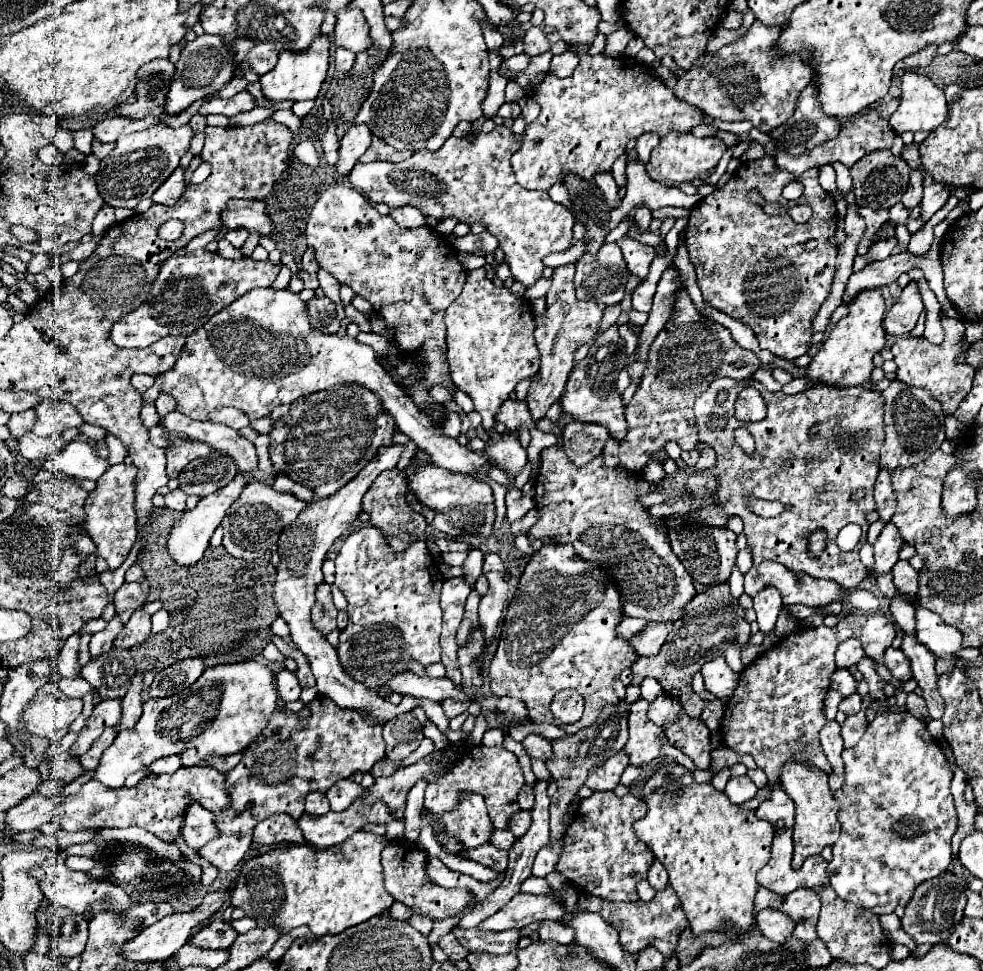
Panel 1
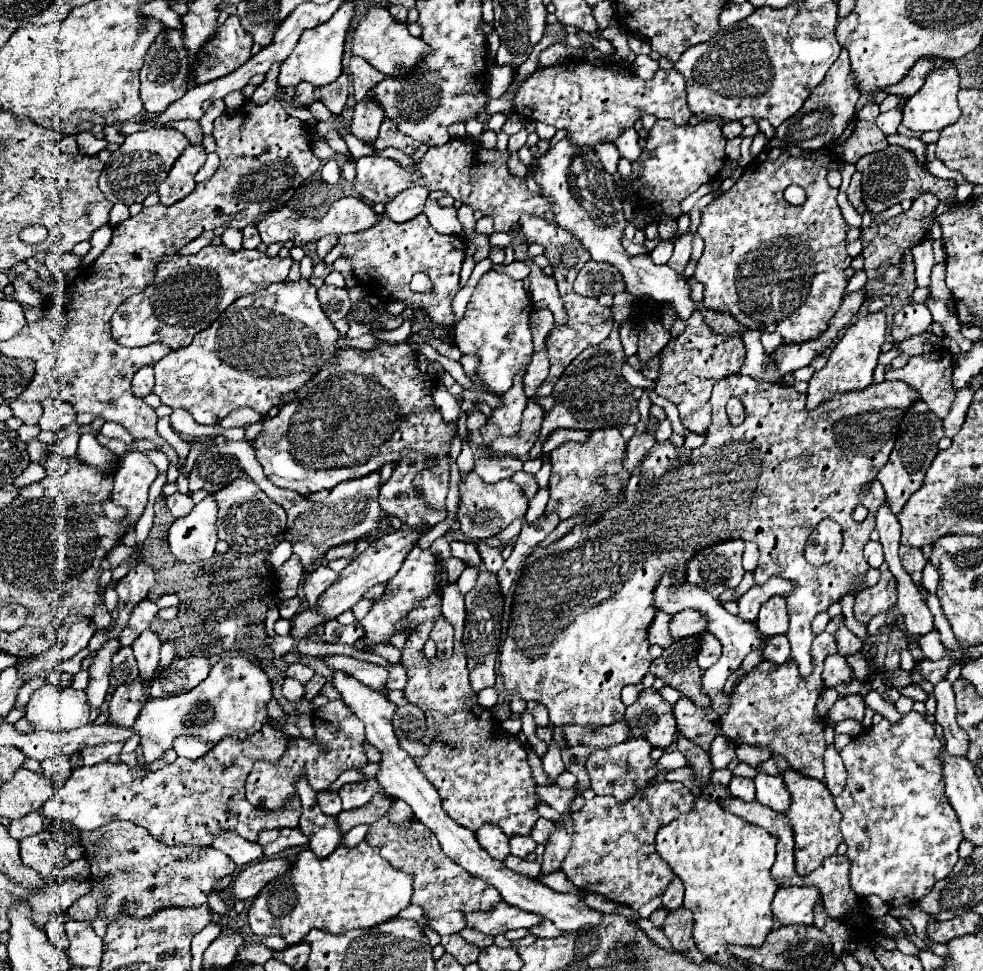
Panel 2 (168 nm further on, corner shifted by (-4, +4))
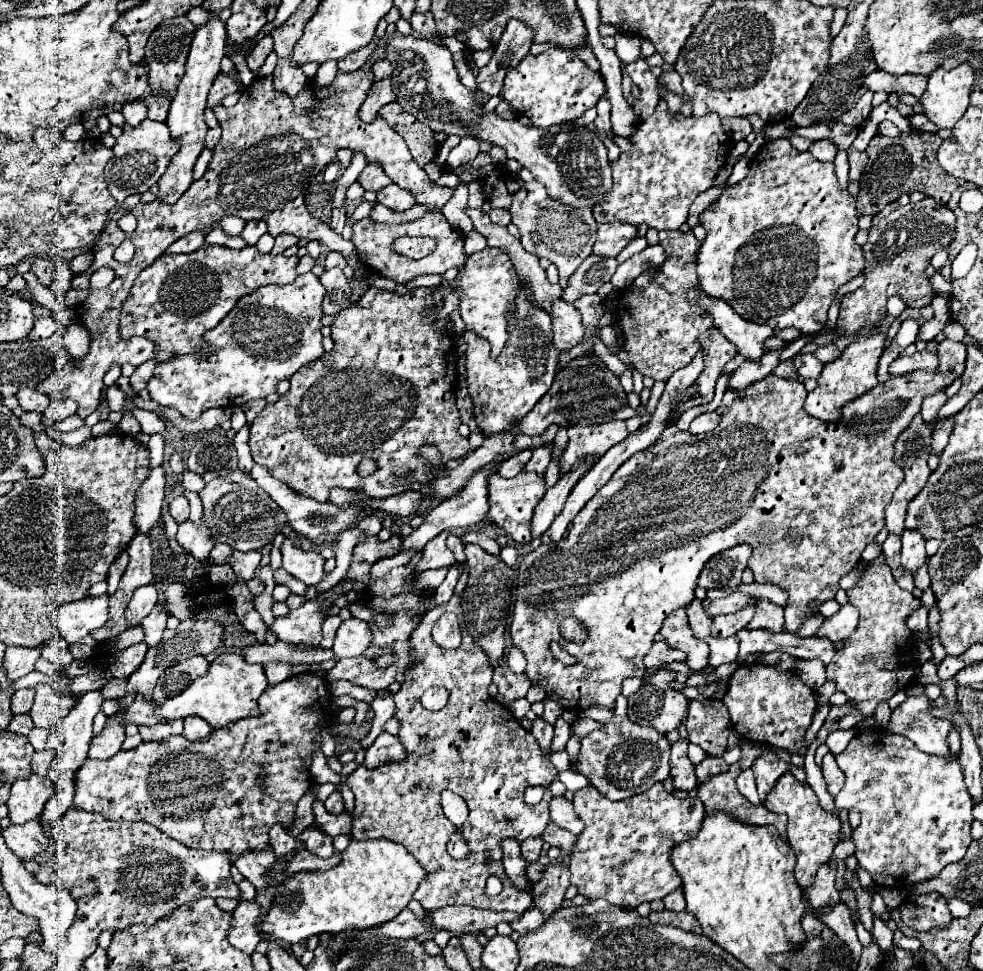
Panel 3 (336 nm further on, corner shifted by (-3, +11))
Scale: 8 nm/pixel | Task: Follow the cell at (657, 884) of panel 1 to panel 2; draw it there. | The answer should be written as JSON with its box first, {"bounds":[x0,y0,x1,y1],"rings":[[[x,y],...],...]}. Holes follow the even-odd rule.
{"bounds":[662,875,684,911],"rings":[[[674,875],[668,889],[664,891],[662,895],[662,907],[674,911],[678,907],[682,907],[682,897],[684,897],[684,887],[682,887],[682,881]]]}

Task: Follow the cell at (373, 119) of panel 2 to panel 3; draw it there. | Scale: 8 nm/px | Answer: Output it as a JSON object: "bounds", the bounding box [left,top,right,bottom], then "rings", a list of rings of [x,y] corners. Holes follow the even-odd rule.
{"bounds":[359,78,395,122],"rings":[[[391,78],[373,82],[371,90],[369,90],[367,96],[365,96],[365,102],[363,102],[363,106],[361,106],[359,116],[361,116],[365,122],[371,122],[371,120],[377,116],[379,108],[383,108],[385,104],[393,102],[393,98],[395,98],[395,94],[393,94],[393,90],[391,90]]]}

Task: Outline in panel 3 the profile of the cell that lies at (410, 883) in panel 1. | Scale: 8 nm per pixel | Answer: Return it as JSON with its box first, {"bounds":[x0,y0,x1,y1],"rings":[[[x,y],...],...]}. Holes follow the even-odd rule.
{"bounds":[347,594,557,914],"rings":[[[453,594],[453,598],[443,604],[431,608],[421,624],[415,628],[411,636],[411,646],[415,652],[417,664],[405,674],[403,688],[395,694],[395,718],[399,720],[399,740],[405,748],[407,758],[403,762],[387,762],[385,766],[379,766],[375,770],[369,770],[365,766],[359,766],[347,776],[347,786],[355,794],[355,820],[353,820],[353,830],[351,834],[355,840],[375,840],[375,838],[387,838],[391,842],[403,844],[415,860],[427,870],[427,878],[421,882],[421,886],[415,892],[415,900],[427,910],[439,910],[443,906],[473,906],[473,908],[487,908],[487,910],[509,910],[509,912],[519,912],[523,914],[525,910],[531,908],[531,894],[529,892],[519,892],[511,880],[507,878],[503,870],[503,850],[501,844],[505,838],[515,838],[517,842],[523,842],[527,838],[541,836],[547,822],[549,822],[549,802],[553,794],[547,790],[547,786],[557,780],[557,768],[543,756],[539,744],[535,742],[533,734],[527,732],[519,720],[509,712],[507,706],[495,702],[489,694],[487,688],[491,684],[493,676],[493,666],[487,662],[487,654],[475,646],[475,640],[471,634],[467,634],[463,626],[463,642],[455,650],[439,650],[431,638],[431,628],[437,622],[437,618],[443,612],[455,612],[461,626],[463,626],[463,610],[461,610],[461,598]],[[431,686],[445,686],[451,696],[449,702],[443,710],[439,712],[429,712],[421,706],[419,698],[421,694],[431,688]],[[529,786],[543,786],[545,794],[539,804],[527,804],[523,800],[523,792]],[[451,790],[459,794],[467,806],[469,806],[469,818],[471,818],[471,828],[463,828],[463,836],[467,838],[467,844],[471,848],[471,856],[467,860],[455,860],[447,852],[447,840],[449,836],[457,830],[453,822],[443,814],[441,810],[441,792]],[[485,852],[491,858],[489,864],[485,864]],[[489,876],[499,876],[503,882],[503,892],[499,896],[485,896],[485,882]]]}

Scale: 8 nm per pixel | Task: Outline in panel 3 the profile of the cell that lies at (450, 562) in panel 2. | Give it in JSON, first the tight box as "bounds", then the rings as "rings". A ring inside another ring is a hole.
{"bounds":[435,568,459,604],"rings":[[[449,568],[449,574],[447,578],[443,580],[443,584],[435,590],[435,602],[437,604],[447,604],[453,596],[453,590],[455,590],[455,584],[457,584],[457,578],[459,578],[459,568]]]}

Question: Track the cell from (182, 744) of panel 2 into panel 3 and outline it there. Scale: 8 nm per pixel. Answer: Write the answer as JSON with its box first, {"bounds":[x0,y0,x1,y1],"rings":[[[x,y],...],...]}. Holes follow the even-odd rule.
{"bounds":[183,716,211,740],"rings":[[[189,716],[189,718],[185,720],[185,730],[183,730],[183,736],[185,736],[185,738],[189,738],[189,740],[201,740],[201,738],[205,738],[209,732],[211,732],[211,726],[207,726],[207,722],[203,722],[203,718]]]}

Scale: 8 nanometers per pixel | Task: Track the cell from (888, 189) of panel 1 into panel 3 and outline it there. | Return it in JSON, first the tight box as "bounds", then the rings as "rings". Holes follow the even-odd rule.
{"bounds":[857,130,959,216],"rings":[[[917,130],[901,132],[897,138],[875,134],[867,146],[869,162],[859,178],[859,186],[861,186],[857,194],[859,214],[875,216],[887,204],[895,202],[901,194],[913,192],[913,190],[919,190],[925,196],[935,198],[941,206],[945,206],[959,184],[957,184],[957,178],[947,174],[937,162],[937,150],[941,144],[943,144],[943,138],[939,134],[927,134]]]}

